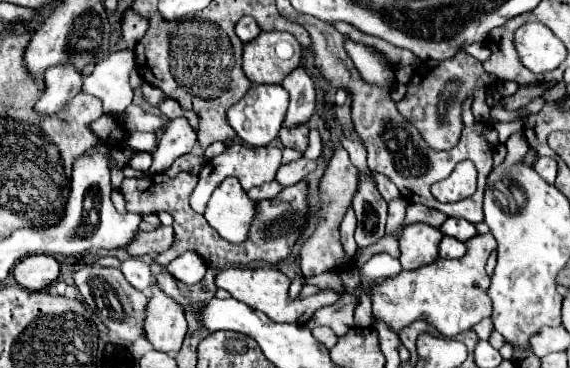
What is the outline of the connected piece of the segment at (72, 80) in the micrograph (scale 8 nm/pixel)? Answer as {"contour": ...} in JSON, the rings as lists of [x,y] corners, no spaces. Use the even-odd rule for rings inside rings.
{"contour":[[[55,65],[45,71],[45,91],[35,101],[33,109],[39,115],[53,117],[57,115],[69,99],[73,99],[77,93],[81,93],[81,73],[77,69],[71,69],[71,65]]]}

